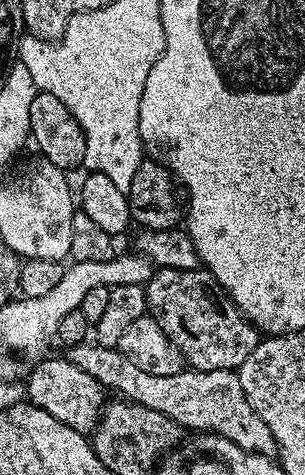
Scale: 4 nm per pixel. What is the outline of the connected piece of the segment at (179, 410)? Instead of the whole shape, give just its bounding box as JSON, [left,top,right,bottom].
[66,342,277,456]

